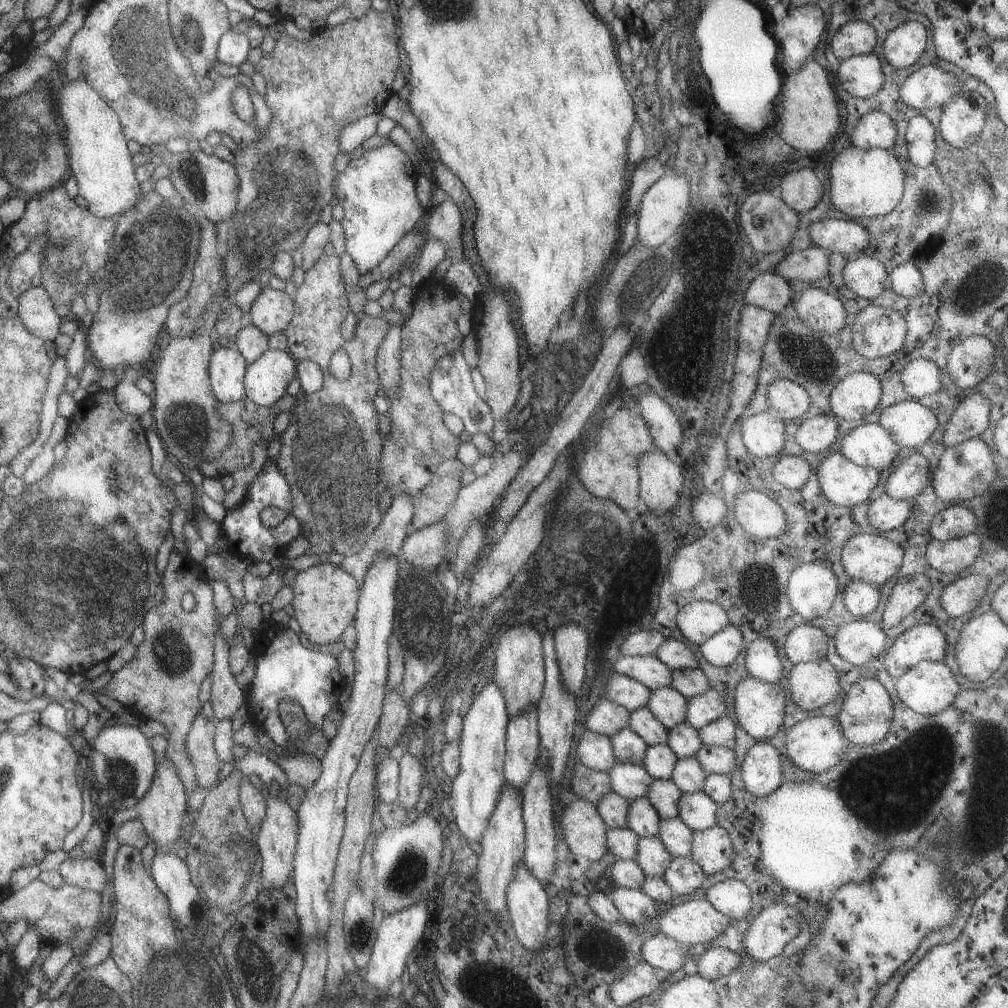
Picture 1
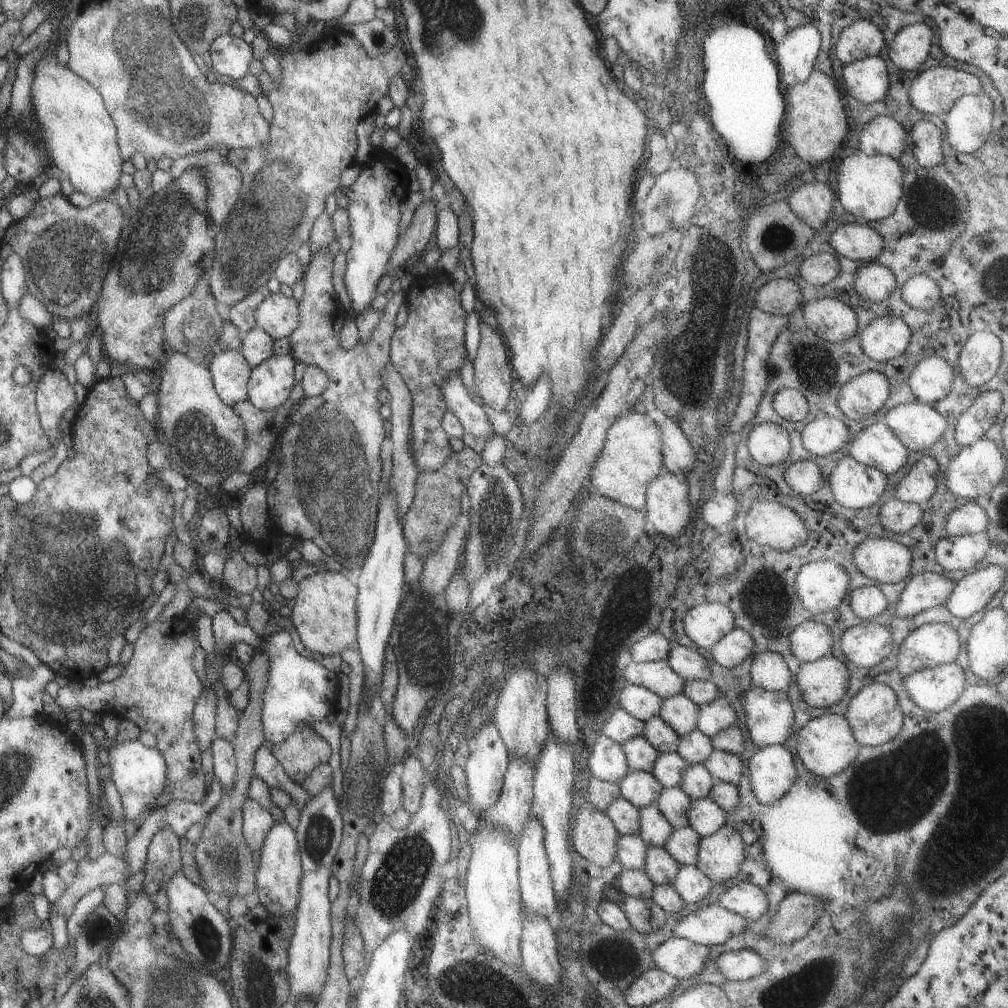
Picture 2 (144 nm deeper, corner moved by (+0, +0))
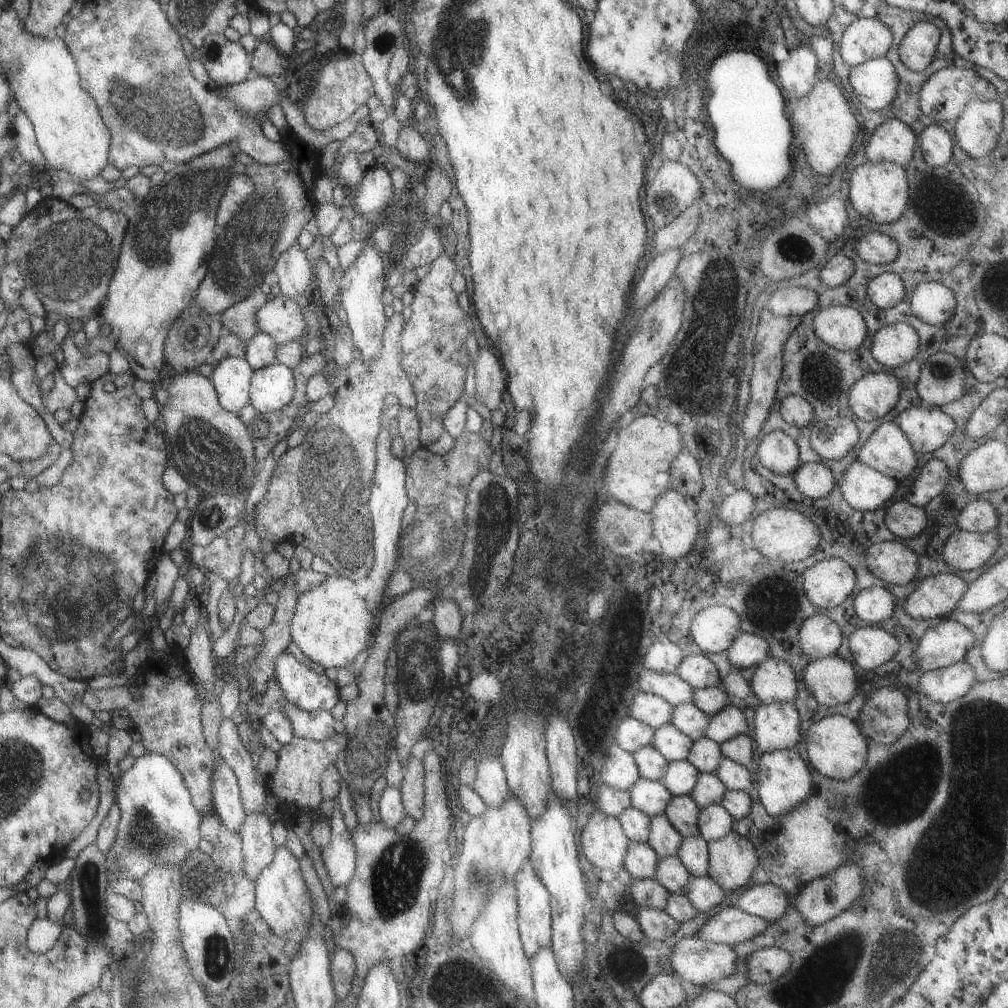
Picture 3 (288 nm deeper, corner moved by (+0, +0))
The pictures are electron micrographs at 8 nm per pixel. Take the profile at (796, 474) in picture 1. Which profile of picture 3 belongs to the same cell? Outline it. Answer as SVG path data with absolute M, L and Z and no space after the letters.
M801 464L793 472L793 480L797 490L811 500L821 500L837 488L833 474L823 464Z

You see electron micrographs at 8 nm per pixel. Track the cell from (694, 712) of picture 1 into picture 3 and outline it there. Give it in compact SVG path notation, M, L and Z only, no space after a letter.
M725 704L723 710L719 710L717 714L709 718L705 738L711 738L717 744L725 744L727 740L733 740L735 736L749 734L747 730L749 730L749 724L745 720L745 714L739 708Z

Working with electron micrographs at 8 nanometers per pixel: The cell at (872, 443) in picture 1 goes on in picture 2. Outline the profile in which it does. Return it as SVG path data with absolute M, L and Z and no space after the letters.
M879 422L859 430L849 440L849 444L845 444L843 454L851 456L859 464L877 468L879 472L893 476L907 464L909 450L891 432L891 428Z

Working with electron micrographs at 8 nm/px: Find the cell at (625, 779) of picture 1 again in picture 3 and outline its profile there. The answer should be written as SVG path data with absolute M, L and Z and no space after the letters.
M639 778L627 790L627 794L631 798L631 808L641 810L649 818L663 814L667 804L669 804L669 800L673 798L671 792L659 780L651 782L651 780L645 780L645 778Z

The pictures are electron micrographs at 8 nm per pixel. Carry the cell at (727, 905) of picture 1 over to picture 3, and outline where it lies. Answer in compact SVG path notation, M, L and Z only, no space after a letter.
M753 884L739 896L735 908L751 916L759 916L771 924L785 916L789 904L791 902L787 900L785 890L777 888L775 884Z

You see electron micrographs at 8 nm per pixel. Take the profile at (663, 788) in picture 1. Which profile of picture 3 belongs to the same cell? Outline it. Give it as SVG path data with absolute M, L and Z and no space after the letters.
M673 796L663 814L683 838L691 838L691 836L699 836L699 828L697 828L699 810L701 808L689 796Z

